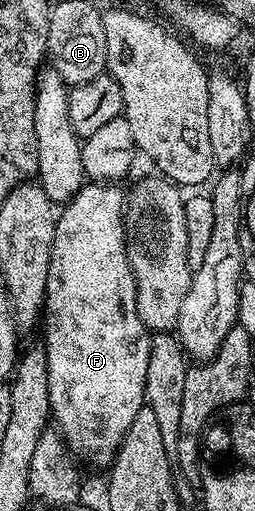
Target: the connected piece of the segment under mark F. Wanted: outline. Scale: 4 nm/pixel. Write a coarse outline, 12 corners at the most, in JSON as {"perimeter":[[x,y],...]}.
{"perimeter":[[127,197],[57,213],[44,347],[71,453],[113,464],[144,406]]}

